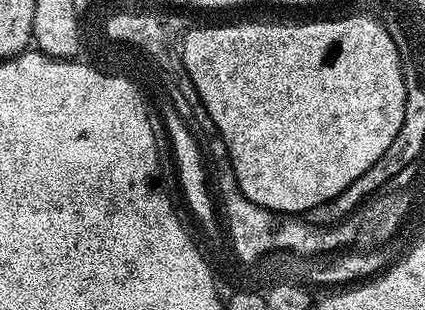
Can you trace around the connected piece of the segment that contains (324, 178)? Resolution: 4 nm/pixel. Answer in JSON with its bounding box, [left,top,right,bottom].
[178,18,406,216]

